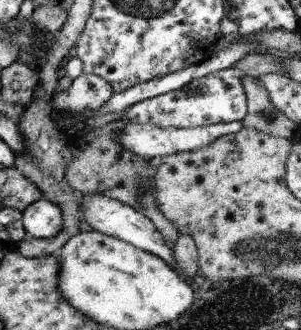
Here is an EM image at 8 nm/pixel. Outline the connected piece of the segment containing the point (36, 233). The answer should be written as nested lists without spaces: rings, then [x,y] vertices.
[[[44,197],[31,203],[21,214],[22,225],[29,237],[51,238],[61,232],[62,212],[55,203]]]

